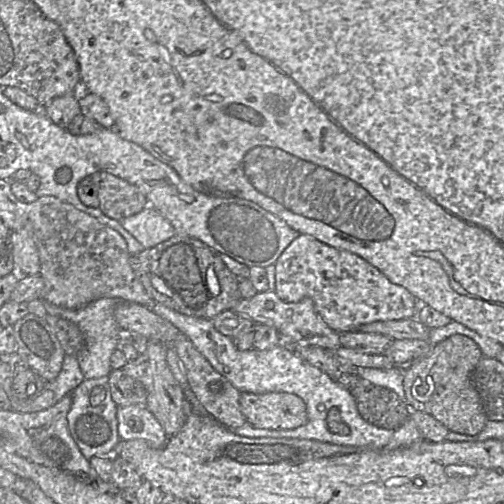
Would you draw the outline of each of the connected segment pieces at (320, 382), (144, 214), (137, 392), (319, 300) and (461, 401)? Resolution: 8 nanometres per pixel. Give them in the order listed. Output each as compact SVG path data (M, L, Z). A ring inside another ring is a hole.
M153 304L150 309L178 328L205 357L214 370L224 376L239 392L254 394L292 393L302 398L306 404L307 422L301 427L290 430L258 429L246 422L241 427L233 429L234 434L249 438L307 439L340 446L384 449L386 443L395 433L395 430L385 429L366 421L359 414L356 398L351 395L349 389L339 385L329 375L299 357L285 344L280 343L262 351L254 348L240 351L234 345L233 338L217 331L211 320L184 315L161 304ZM334 407L339 410L342 422L349 428L349 433L346 435L340 435L329 429L328 412Z
M149 205L138 214L119 222L145 249L152 248L176 235L172 224Z
M112 370L109 375L111 398L117 407L141 405L145 406L147 391L138 380L120 370Z
M300 234L295 238L282 252L277 261L275 262L275 289L276 295L284 302L299 302L304 298L310 298L313 301L315 311L323 319L323 321L334 331L338 333L348 332L348 331L359 331L360 326L375 322L375 321L385 321L385 320L395 320L415 317L417 312L417 301L413 295L403 286L399 284L392 283L379 269L374 267L372 264L367 262L362 257L346 251L343 249L338 249L327 245L313 236Z
M453 334L432 345L428 356L404 370L403 387L411 409L430 414L449 431L479 434L488 421L473 383L474 370L482 357L484 355L476 342L462 334Z

